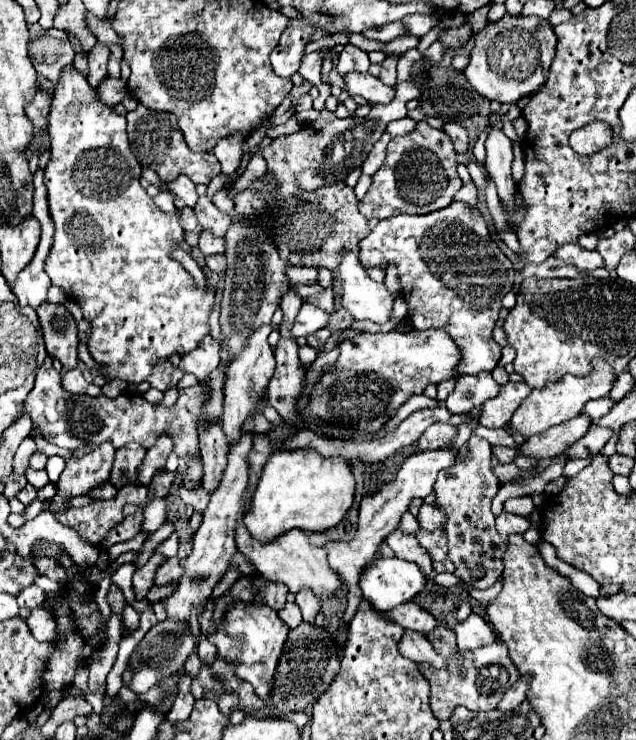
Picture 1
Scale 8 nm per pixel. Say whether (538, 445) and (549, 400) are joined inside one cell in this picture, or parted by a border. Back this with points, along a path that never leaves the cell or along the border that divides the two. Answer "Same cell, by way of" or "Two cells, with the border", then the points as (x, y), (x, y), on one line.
Two cells, with the border (526, 439), (530, 439), (534, 435), (540, 435), (541, 432), (545, 432), (545, 430), (549, 430), (549, 428), (557, 424), (573, 419), (581, 413)

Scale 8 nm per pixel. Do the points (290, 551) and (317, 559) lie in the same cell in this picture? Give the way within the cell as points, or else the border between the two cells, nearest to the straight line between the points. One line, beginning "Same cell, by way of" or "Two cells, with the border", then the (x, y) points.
Same cell, by way of (304, 554)

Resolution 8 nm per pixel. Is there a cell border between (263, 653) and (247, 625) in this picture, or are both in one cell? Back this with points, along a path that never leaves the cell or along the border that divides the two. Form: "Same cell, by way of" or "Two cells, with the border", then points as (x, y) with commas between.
Same cell, by way of (255, 639)

